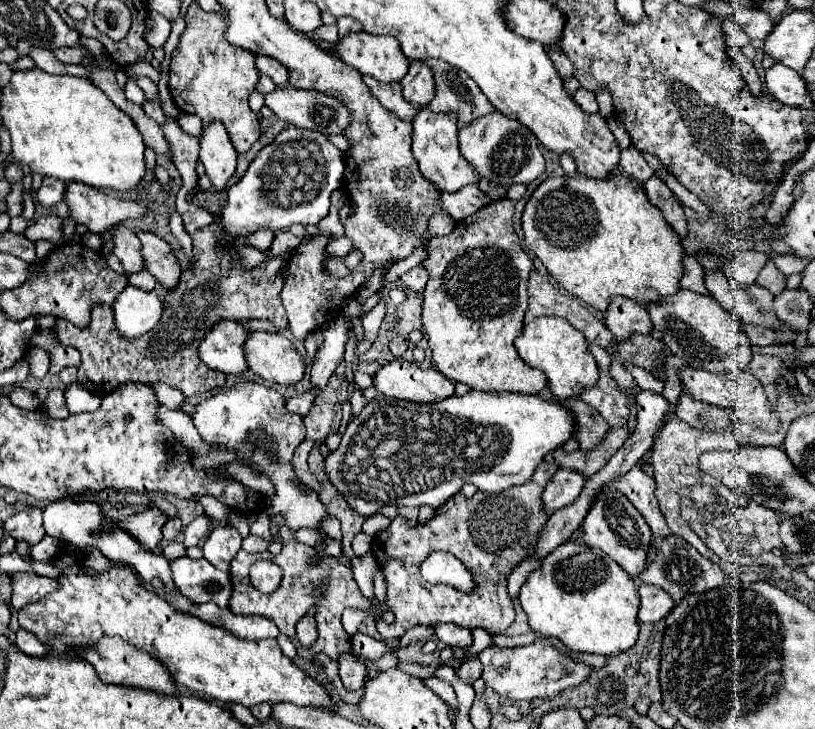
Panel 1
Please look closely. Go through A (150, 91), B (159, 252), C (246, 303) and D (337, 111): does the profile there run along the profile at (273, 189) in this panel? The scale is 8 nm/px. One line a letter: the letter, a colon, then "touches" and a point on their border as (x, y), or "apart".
A: apart
B: apart
C: touches (222, 227)
D: touches (309, 129)

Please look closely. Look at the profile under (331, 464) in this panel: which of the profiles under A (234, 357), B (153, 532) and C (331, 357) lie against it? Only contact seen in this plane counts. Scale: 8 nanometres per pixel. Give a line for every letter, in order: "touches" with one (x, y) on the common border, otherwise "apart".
A: apart
B: apart
C: apart

